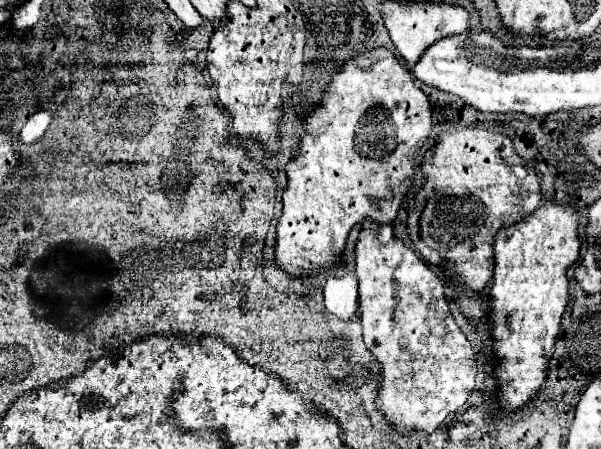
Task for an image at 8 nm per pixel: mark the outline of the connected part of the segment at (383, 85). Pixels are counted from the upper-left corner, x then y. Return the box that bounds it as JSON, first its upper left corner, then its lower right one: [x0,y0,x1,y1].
[275,47,429,275]

